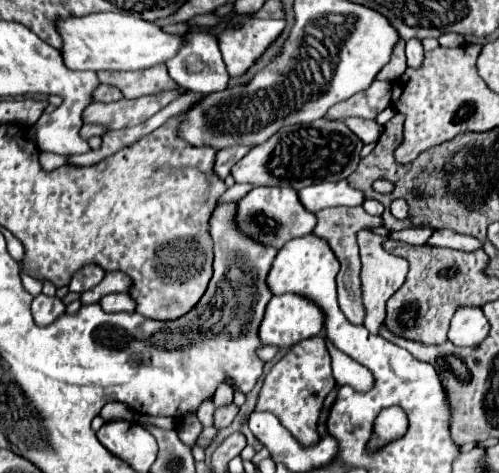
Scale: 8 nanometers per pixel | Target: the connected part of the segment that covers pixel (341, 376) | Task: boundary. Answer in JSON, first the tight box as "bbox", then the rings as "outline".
{"bbox":[326,341,374,391],"outline":[[[326,341],[326,347],[330,351],[330,357],[332,357],[332,369],[334,369],[334,379],[340,383],[340,385],[350,385],[358,391],[368,391],[374,383],[372,383],[372,373],[362,367],[360,363],[356,363],[352,357],[344,355],[340,349],[336,349],[332,343]]]}

